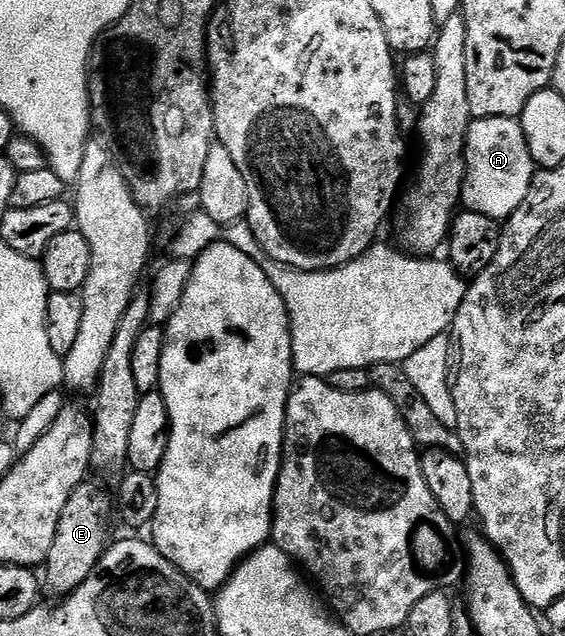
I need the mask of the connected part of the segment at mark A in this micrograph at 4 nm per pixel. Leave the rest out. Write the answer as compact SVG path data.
M477 118L468 126L468 139L464 145L464 184L462 202L474 212L482 212L482 216L490 216L497 220L506 220L526 200L526 192L530 192L530 184L534 173L534 163L530 156L530 148L526 144L524 129L515 118Z

